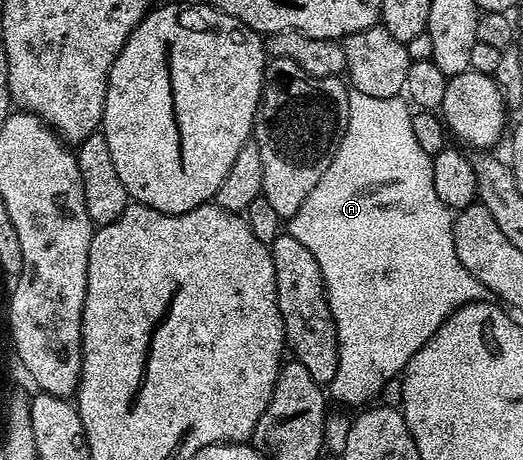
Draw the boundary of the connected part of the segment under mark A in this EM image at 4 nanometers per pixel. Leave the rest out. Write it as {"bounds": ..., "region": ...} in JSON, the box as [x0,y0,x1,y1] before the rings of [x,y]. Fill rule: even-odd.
{"bounds":[286,89,485,408],"region":[[[354,89],[348,91],[348,123],[346,132],[340,141],[340,147],[336,149],[336,155],[332,158],[330,168],[322,172],[322,180],[314,184],[314,192],[302,200],[302,208],[294,212],[292,218],[287,219],[286,230],[294,236],[294,240],[299,240],[305,248],[310,248],[314,252],[314,260],[318,260],[318,268],[324,277],[324,293],[328,299],[328,307],[332,313],[332,319],[336,321],[336,335],[338,336],[338,372],[334,380],[327,383],[326,390],[340,402],[345,402],[348,406],[364,408],[373,401],[372,397],[391,380],[399,375],[408,361],[420,351],[438,332],[438,328],[450,315],[467,302],[479,302],[485,297],[484,285],[466,268],[462,268],[462,260],[458,260],[458,252],[454,252],[454,232],[452,231],[453,211],[448,209],[442,200],[438,200],[438,192],[434,192],[434,168],[429,154],[422,152],[418,145],[418,140],[414,140],[414,128],[412,127],[413,111],[409,103],[403,97],[379,98],[378,96],[366,96],[362,92]]]}

